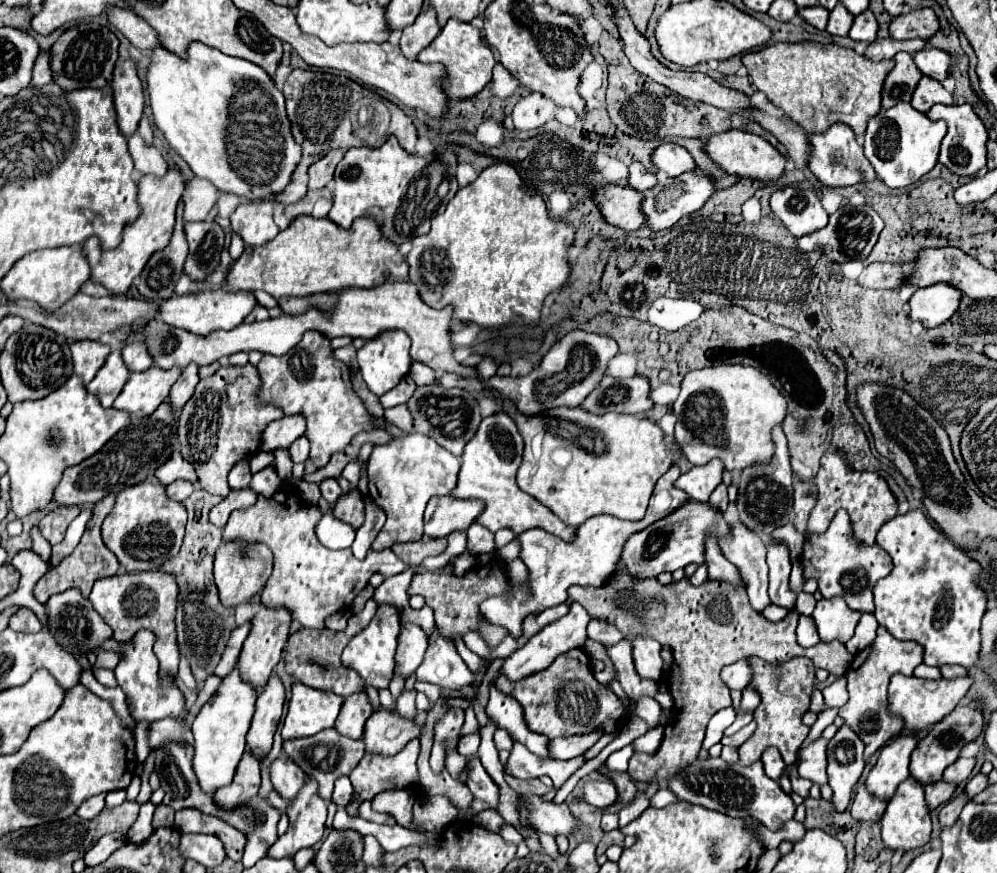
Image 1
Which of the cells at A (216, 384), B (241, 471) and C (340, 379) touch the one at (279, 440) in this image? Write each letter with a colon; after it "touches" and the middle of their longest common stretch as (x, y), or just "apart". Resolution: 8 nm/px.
A: touches (265, 428)
B: apart
C: touches (303, 417)

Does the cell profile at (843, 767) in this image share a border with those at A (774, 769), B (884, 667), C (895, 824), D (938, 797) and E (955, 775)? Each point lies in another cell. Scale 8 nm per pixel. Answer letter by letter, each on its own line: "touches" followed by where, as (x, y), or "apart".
A: apart
B: touches (855, 731)
C: apart
D: apart
E: apart

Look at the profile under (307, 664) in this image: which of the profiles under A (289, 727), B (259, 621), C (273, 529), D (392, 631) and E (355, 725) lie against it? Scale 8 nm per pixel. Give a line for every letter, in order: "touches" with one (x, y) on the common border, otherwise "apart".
A: touches (320, 689)
B: touches (283, 647)
C: touches (314, 628)
D: touches (348, 643)
E: touches (354, 693)

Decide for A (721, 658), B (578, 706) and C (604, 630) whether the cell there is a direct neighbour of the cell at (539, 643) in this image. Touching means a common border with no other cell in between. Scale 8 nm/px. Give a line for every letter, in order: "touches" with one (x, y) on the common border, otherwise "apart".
A: touches (583, 607)
B: touches (539, 670)
C: touches (586, 628)

